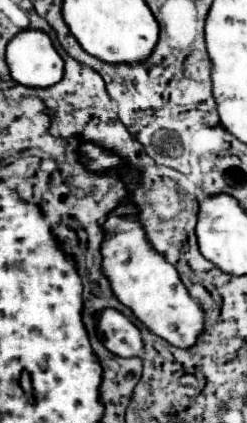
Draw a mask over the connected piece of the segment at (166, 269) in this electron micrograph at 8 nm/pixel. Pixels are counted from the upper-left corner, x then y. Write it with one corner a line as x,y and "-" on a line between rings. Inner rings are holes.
119,205
105,221
105,239
101,245
103,273
107,275
117,299
127,305
155,335
179,349
189,349
205,331
203,309
181,283
175,267
167,263
145,239
133,205

